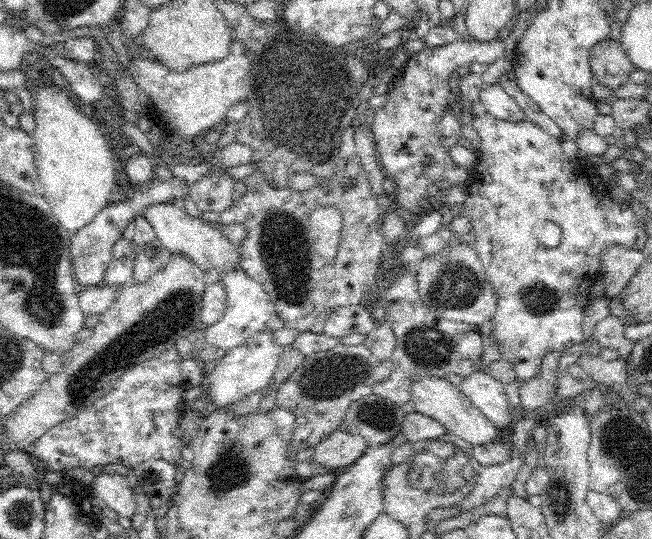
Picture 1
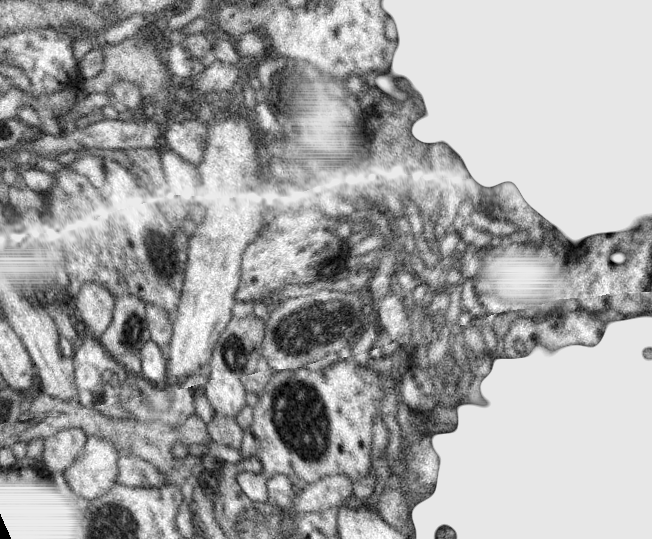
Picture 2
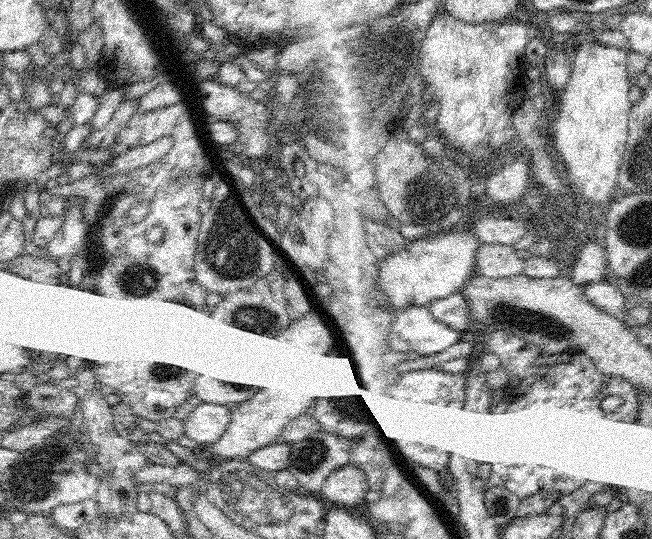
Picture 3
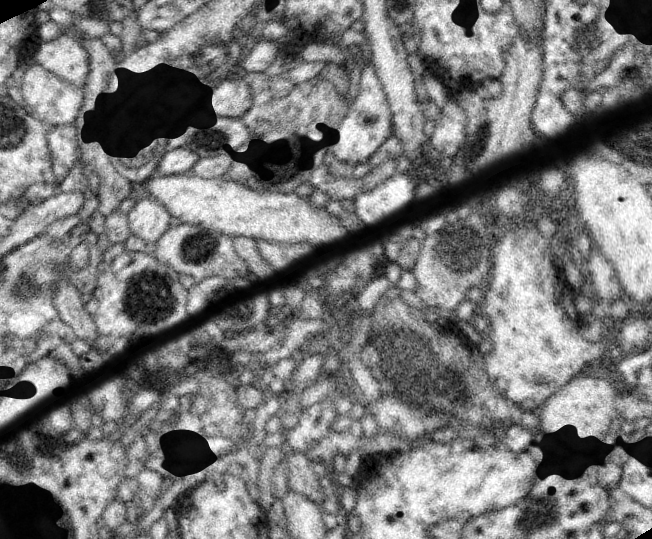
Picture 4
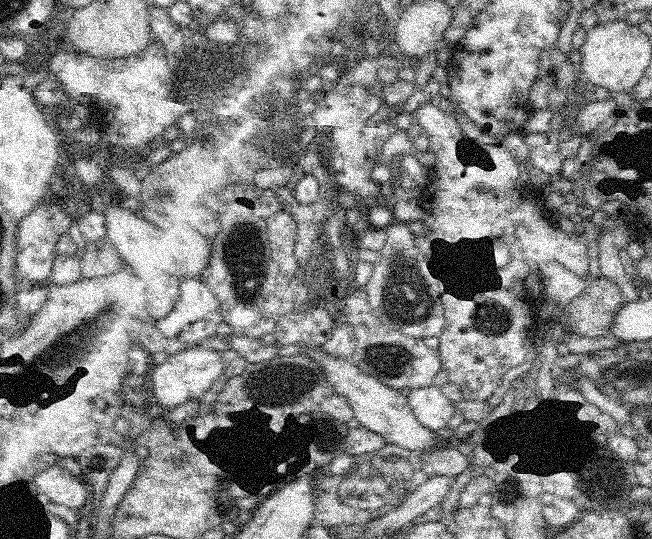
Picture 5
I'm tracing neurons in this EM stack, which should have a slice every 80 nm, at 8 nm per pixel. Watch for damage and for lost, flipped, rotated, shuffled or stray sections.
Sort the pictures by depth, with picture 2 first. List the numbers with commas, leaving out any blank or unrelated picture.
2, 4, 3, 5, 1

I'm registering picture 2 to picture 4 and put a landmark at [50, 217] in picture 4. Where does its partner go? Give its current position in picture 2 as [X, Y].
[210, 511]

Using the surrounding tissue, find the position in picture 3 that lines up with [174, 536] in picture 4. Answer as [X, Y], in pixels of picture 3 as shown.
[96, 48]

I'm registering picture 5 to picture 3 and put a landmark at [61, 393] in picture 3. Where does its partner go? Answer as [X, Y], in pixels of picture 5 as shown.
[561, 374]

